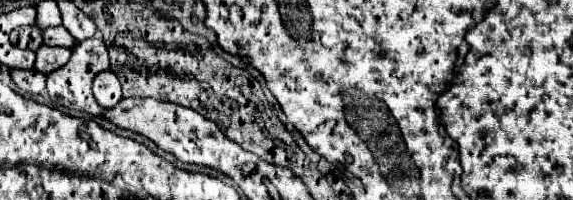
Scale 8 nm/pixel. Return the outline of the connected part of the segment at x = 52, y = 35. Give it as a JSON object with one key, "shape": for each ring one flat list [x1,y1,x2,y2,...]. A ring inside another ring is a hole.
{"shape":[[54,27,54,29,46,29,44,31,44,43,46,45,62,45,62,47,72,47,74,45,74,39,72,35,68,33,68,29,64,27]]}

